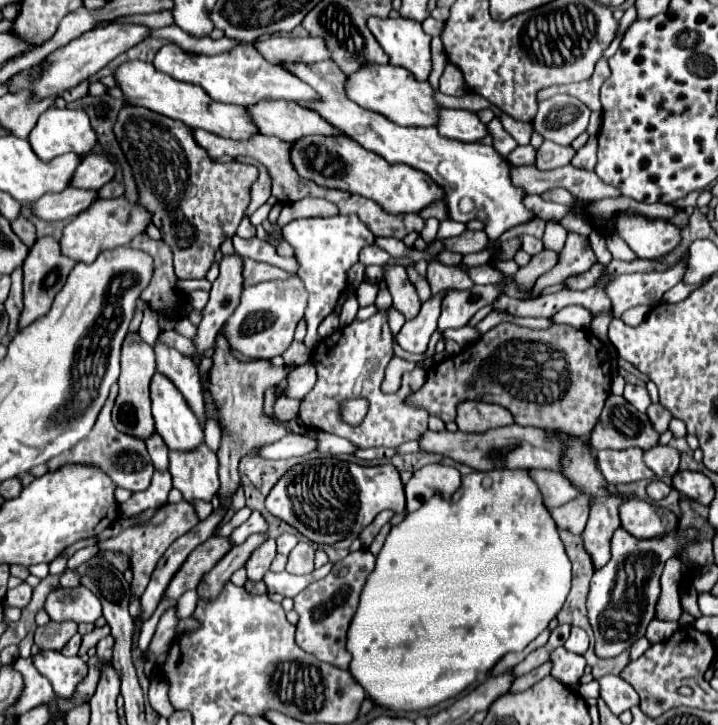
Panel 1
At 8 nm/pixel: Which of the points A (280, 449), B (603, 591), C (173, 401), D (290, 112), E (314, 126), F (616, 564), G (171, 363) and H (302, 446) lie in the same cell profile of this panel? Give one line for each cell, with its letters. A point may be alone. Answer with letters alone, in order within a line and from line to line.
A H
B F
C
D E
G

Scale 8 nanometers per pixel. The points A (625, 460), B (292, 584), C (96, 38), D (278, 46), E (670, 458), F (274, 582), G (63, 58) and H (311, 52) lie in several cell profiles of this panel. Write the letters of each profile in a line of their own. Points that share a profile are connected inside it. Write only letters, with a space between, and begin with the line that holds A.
A
B F
C G
D H
E

